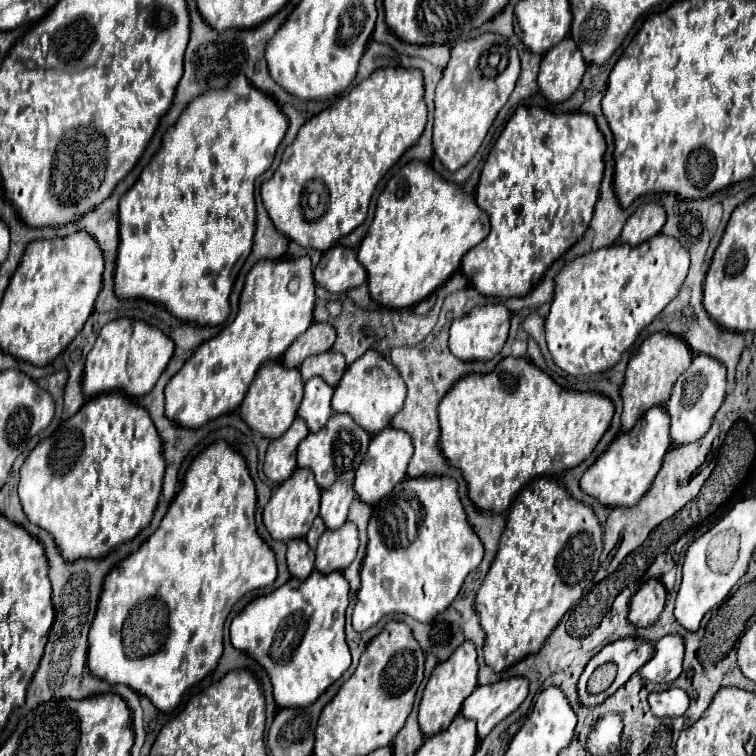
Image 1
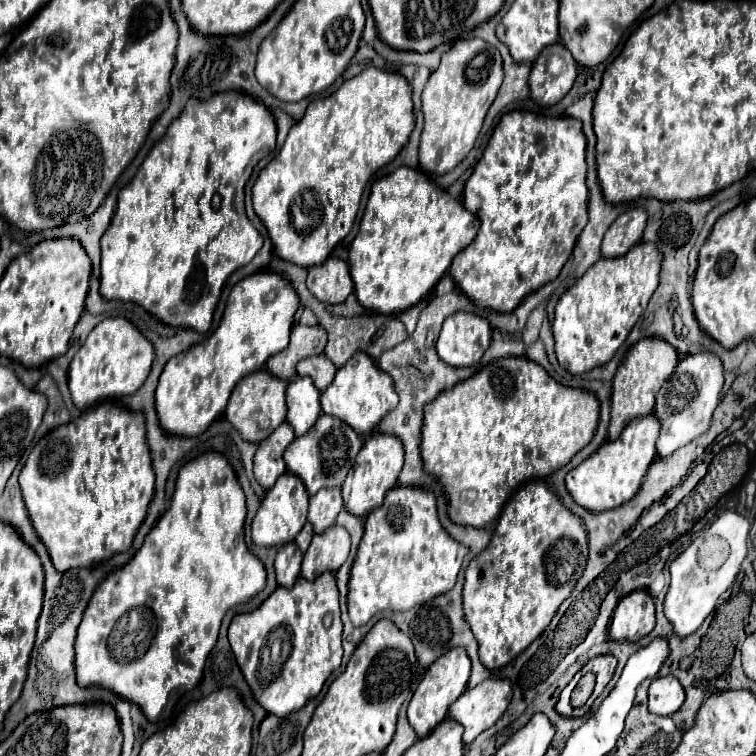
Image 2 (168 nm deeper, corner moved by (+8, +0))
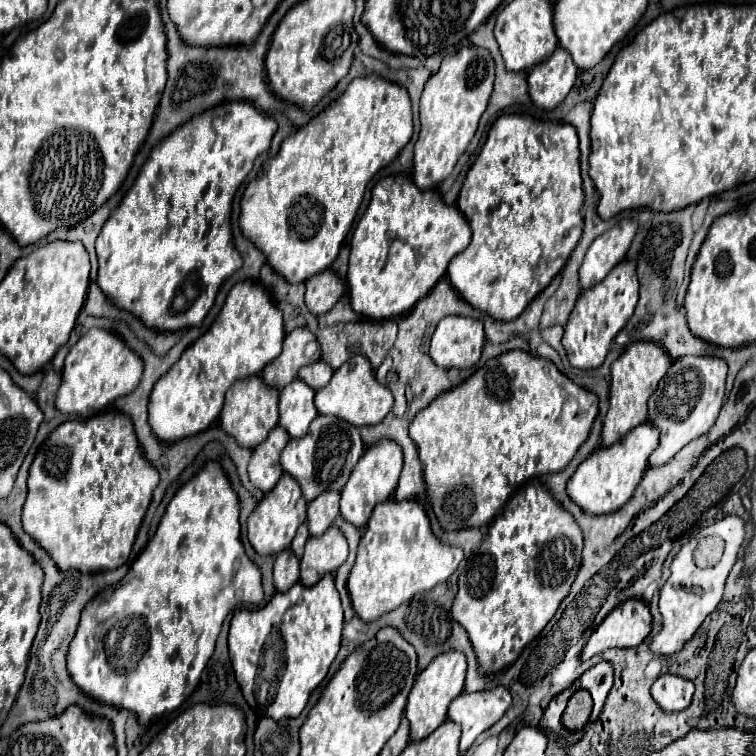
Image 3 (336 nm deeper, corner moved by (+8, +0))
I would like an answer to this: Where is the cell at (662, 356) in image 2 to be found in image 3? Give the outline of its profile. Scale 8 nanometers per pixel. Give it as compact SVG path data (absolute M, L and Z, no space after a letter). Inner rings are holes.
M633 342L625 352L611 364L611 388L609 388L609 412L603 422L601 444L611 446L615 444L625 432L633 430L637 424L647 420L647 398L657 388L659 380L669 370L671 360L669 354L653 344L653 342Z

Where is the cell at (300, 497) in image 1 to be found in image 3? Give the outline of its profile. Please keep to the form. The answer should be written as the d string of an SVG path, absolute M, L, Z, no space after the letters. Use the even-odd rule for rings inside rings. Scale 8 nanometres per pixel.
M283 474L277 486L263 496L263 500L257 504L257 508L251 512L247 520L249 528L249 542L257 550L259 556L273 556L285 548L289 548L297 528L305 522L307 518L307 502L301 494L301 488L293 476Z

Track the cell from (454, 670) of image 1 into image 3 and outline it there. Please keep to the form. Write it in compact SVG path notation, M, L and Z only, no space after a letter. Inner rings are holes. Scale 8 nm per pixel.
M445 652L437 656L415 680L415 686L411 688L407 696L407 706L405 706L405 716L409 720L411 728L411 740L419 742L427 738L435 728L443 724L447 718L447 708L451 700L455 700L463 692L463 682L465 682L465 670L467 670L467 660L463 652Z

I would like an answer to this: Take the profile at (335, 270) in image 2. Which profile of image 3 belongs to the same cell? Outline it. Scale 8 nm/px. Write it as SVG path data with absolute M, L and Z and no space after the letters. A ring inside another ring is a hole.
M325 270L317 276L313 276L311 280L305 282L305 286L307 286L305 304L313 316L319 316L319 314L325 314L327 310L331 310L345 290L343 282L331 270Z

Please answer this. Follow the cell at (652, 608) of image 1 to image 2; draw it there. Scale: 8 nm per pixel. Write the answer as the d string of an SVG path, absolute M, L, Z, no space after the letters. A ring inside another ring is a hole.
M637 590L625 596L617 604L613 620L609 624L609 636L613 640L639 640L647 636L655 626L655 604L649 590Z

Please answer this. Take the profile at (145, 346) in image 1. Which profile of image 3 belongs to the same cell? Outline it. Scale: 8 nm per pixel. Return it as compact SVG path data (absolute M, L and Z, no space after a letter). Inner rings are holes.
M93 328L87 334L83 334L75 346L71 346L65 358L55 408L63 414L75 412L81 416L93 416L119 396L133 392L133 388L137 388L137 384L141 382L141 374L141 358L137 358L137 354L133 354L119 336L101 328Z

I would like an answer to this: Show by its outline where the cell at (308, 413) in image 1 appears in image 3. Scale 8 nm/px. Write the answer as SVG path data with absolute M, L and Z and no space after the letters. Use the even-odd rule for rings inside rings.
M295 378L279 394L279 426L289 432L291 438L305 436L311 420L317 416L313 404L315 390L309 388L303 380Z

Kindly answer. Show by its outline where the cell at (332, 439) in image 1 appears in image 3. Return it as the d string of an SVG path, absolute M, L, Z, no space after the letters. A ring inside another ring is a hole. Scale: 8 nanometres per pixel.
M317 416L309 426L307 436L299 440L297 438L289 440L285 450L281 452L281 468L299 482L305 500L313 500L317 494L329 490L339 492L349 480L349 474L359 462L361 454L363 442L359 436L359 428L335 416Z

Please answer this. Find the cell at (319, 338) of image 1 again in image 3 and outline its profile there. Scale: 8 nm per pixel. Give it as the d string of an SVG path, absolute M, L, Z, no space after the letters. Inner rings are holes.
M295 328L293 332L289 332L283 340L281 354L271 364L267 364L261 372L261 378L265 380L265 384L281 390L297 376L299 368L317 362L321 356L321 350L319 346L315 346L315 354L309 358L305 354L305 348L309 342L317 344L317 338L315 334L309 332L309 328Z

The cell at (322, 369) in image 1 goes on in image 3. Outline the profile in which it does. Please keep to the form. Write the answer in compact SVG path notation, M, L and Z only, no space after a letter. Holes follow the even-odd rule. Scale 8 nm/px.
M323 360L311 364L311 366L303 366L299 370L299 378L305 380L305 384L309 384L313 390L323 388L333 376L333 370L329 368L329 364L325 364Z

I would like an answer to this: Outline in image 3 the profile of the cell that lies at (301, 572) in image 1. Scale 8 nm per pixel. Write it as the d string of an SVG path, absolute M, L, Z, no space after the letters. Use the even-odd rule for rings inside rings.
M283 550L277 554L273 566L273 582L277 592L285 592L299 582L299 560L291 550Z

